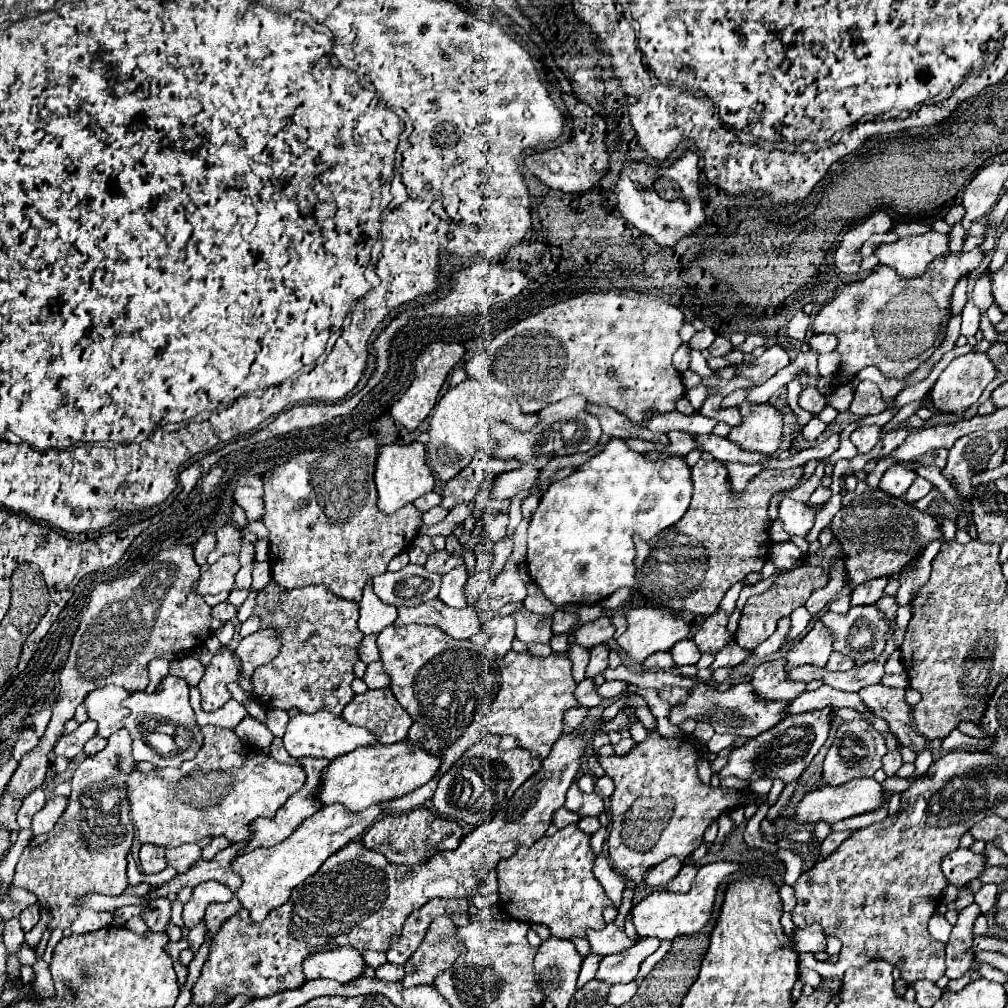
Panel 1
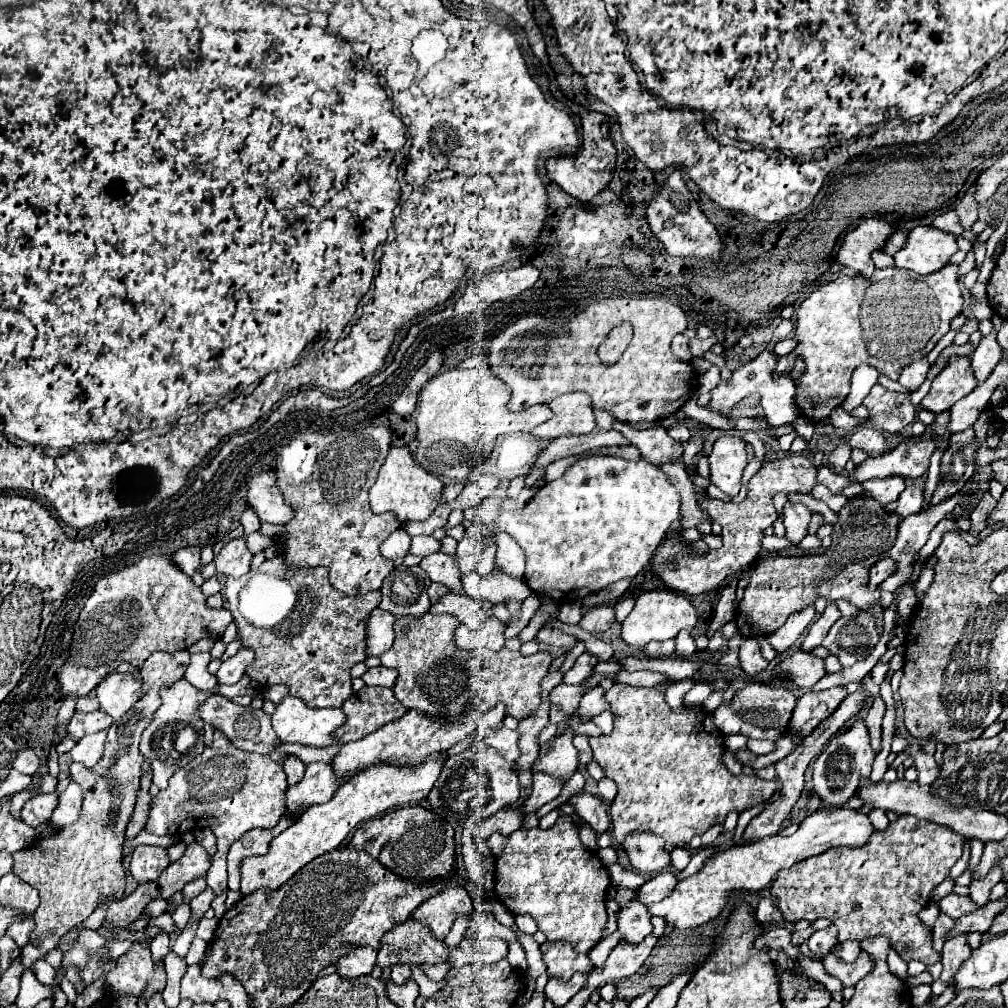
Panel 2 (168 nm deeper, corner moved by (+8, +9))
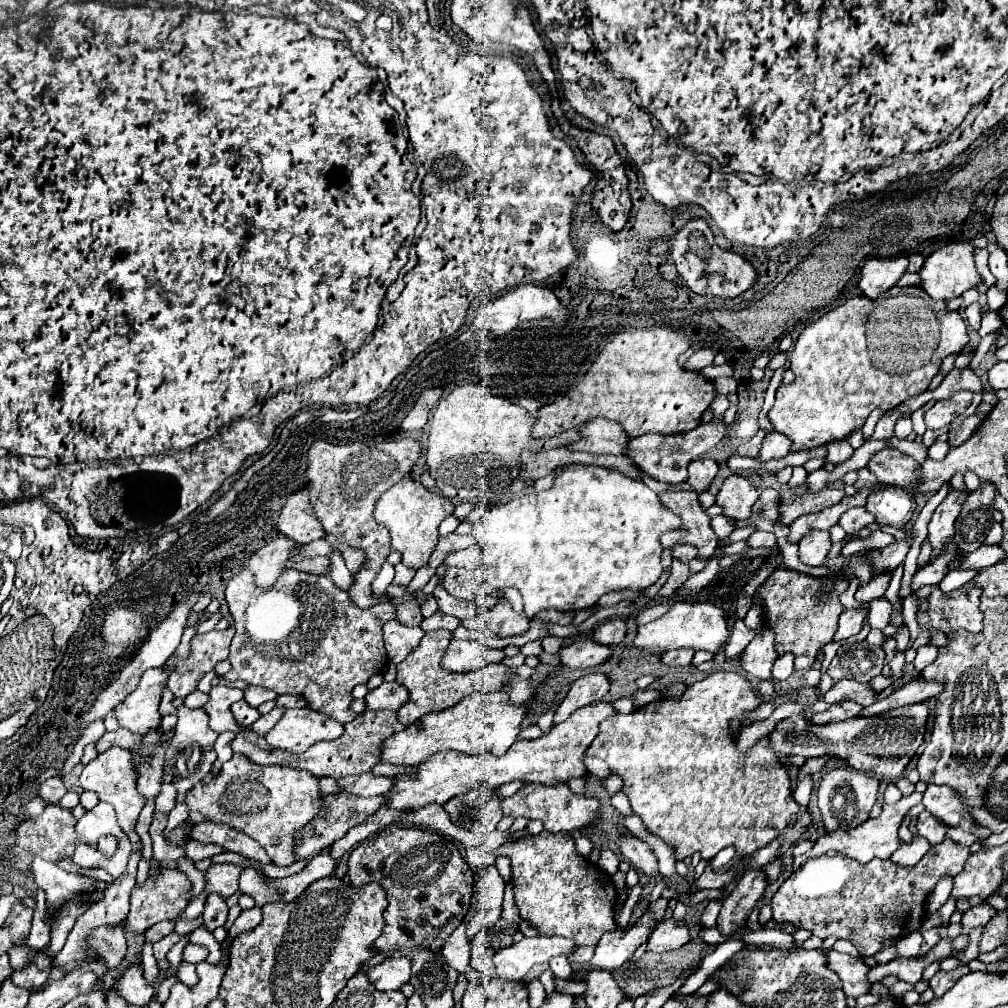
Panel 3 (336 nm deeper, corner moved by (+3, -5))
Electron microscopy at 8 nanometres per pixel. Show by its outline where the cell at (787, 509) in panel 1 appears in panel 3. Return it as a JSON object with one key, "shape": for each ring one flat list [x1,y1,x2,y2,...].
{"shape":[[812,530,810,534,806,534,806,538,802,538,802,542,798,546,800,546,800,562,804,562,808,566,822,566,828,556,828,550,832,546,830,532]]}

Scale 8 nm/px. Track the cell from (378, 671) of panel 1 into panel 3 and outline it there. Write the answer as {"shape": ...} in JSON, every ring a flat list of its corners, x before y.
{"shape":[[384,682,366,694,366,710,400,710,408,700,408,690,398,682]]}

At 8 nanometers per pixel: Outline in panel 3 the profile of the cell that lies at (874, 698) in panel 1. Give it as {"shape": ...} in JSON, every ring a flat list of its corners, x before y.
{"shape":[[930,784,928,790,924,792,922,804,926,806,926,810,932,816,936,816,938,820,942,820,946,826,960,826,962,830,974,834,980,840,986,840,992,834,990,828,984,828,984,826,980,826,974,820,974,816,960,802,958,794,954,790,950,790,948,786]]}

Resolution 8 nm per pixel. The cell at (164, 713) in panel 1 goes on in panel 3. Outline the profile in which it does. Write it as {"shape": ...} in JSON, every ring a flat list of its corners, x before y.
{"shape":[[178,706,176,708,176,716,178,716,178,724,176,724,176,734,170,740,170,754,166,754,166,774,174,774,174,786,178,790,176,802,182,802,186,798,186,794,190,792,190,788,198,782,202,782,202,778,210,772,212,762,216,760,216,752,214,752,214,742,218,738,218,732,210,730,208,726,208,718,204,714,204,710,190,710,186,706]]}

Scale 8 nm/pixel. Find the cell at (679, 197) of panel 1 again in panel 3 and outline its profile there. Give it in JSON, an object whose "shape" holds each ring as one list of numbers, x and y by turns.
{"shape":[[702,218,690,220,676,234,676,238,672,240,670,254,678,268,678,274,684,278,688,288,696,294,710,294,710,296,718,296,718,298,736,298,742,292,746,292,748,288,752,288,758,278,758,272,754,270,754,266,748,260,744,260,742,256,738,256,734,252,720,250,716,246,714,234]]}

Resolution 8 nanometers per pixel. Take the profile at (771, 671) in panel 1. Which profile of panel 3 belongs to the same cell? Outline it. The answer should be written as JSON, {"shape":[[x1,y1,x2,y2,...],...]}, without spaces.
{"shape":[[842,680,838,684,834,684,826,694,824,700,828,704,836,704,836,702,856,702,860,706,870,706,878,700,878,692,872,690,870,684,860,684,856,680]]}

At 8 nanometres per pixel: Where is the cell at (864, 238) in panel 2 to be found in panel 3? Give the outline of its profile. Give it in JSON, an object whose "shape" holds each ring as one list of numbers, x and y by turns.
{"shape":[[868,258,862,266,860,290,870,298,876,300,880,294,888,292,898,284,902,274,908,268,908,258]]}

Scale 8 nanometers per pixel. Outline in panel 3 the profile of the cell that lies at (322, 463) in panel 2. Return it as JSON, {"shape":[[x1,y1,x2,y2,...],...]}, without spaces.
{"shape":[[404,438,398,442,354,442,346,446,334,446,328,442,316,442,310,452,322,452,322,458,314,456,308,468,308,492,316,512,316,518,322,522,324,530,334,534,338,540,348,542,350,546,358,546,364,550,368,564,354,574,354,586,348,594,354,598,356,606,370,608,384,600,376,600,372,596,370,584,374,576,380,572,386,556,390,554,390,534,384,526,380,526,372,518,372,502,382,496,388,488,398,484,402,478,410,476,416,460,420,458,420,442,412,438]]}

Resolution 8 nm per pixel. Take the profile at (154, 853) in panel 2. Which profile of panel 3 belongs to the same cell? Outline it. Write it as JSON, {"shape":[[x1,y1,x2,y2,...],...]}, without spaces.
{"shape":[[162,868,160,870,160,876,156,880,146,880,144,886,136,886,132,890,132,896,130,896,130,914,128,914,128,920,126,920,126,928,134,934,144,934,150,926,154,926,156,922,160,920,174,920,178,918,184,908,190,904,192,896,190,896,190,880,186,878,184,872,180,870,166,870]]}

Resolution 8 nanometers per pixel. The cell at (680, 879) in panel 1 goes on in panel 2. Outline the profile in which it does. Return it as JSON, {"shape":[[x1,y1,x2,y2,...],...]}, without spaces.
{"shape":[[661,872,655,874,651,880,647,880,641,888,639,888,639,896,637,900,641,904,651,904,651,902,659,902,665,896,669,896,669,892,673,892,677,884,677,878,673,872]]}

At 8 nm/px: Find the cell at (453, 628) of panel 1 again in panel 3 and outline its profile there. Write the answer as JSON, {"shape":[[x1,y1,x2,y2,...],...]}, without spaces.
{"shape":[[500,600,498,606,488,610,478,618,470,618,462,622,462,626,470,630,494,630,498,636,518,636,528,630,528,618,512,610,510,602]]}

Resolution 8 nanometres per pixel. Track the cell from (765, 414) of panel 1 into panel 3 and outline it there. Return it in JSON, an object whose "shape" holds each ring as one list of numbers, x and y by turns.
{"shape":[[730,476,724,480,716,504,722,506,722,516,728,520,748,520,752,516,752,506,758,500,760,492,744,476]]}

